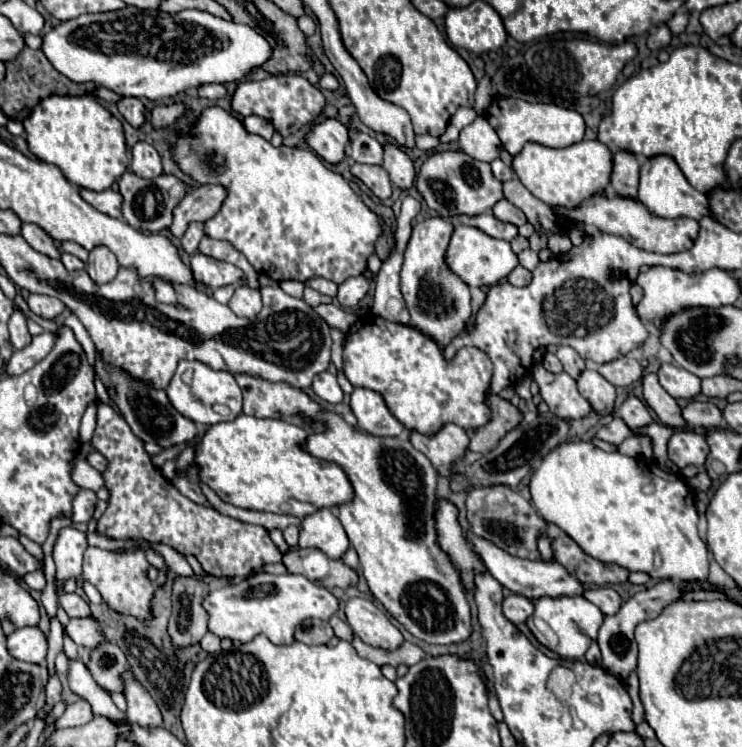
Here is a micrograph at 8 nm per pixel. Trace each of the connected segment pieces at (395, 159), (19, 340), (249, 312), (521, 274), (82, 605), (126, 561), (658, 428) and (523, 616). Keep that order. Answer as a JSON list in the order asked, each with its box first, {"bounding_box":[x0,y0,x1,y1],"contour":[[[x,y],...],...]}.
[{"bounding_box":[381,143,415,189],"contour":[[[385,143],[383,145],[383,165],[381,165],[391,181],[399,187],[399,189],[409,189],[415,183],[415,169],[413,169],[413,161],[407,157],[407,153],[393,145],[393,143]]]},{"bounding_box":[9,309,31,349],"contour":[[[17,309],[9,317],[9,333],[11,333],[11,343],[15,349],[23,349],[25,345],[31,343],[31,335],[27,331],[27,317]]]},{"bounding_box":[229,285,261,319],"contour":[[[239,285],[229,301],[229,309],[235,315],[253,319],[253,315],[257,315],[261,311],[261,293],[257,289],[247,287],[247,285],[243,285],[243,287]]]},{"bounding_box":[507,265,531,287],"contour":[[[517,265],[517,267],[509,273],[507,281],[509,281],[511,285],[515,285],[515,287],[525,287],[525,285],[531,283],[531,271],[527,271],[525,267]]]},{"bounding_box":[55,581,89,617],"contour":[[[55,581],[55,589],[59,595],[59,605],[65,609],[69,617],[89,617],[89,605],[77,593],[65,593],[63,585]]]},{"bounding_box":[81,549,155,623],"contour":[[[87,549],[85,551],[85,563],[81,577],[97,587],[105,603],[123,615],[131,615],[135,619],[141,619],[145,623],[151,617],[151,601],[155,595],[155,585],[147,577],[147,569],[151,565],[145,559],[145,553],[141,549],[135,551],[103,551],[103,549]]]},{"bounding_box":[633,423,681,465],"contour":[[[651,423],[647,427],[641,427],[641,429],[635,429],[633,433],[645,433],[653,439],[653,457],[655,461],[661,465],[661,459],[667,461],[669,459],[667,453],[667,441],[669,437],[675,433],[675,431],[681,431],[681,429],[671,429],[671,427],[665,427],[661,423]]]},{"bounding_box":[503,595,533,625],"contour":[[[509,595],[505,601],[503,601],[503,613],[509,621],[513,621],[515,625],[519,623],[525,623],[529,619],[529,615],[533,615],[533,601],[529,601],[527,597],[523,595]]]}]

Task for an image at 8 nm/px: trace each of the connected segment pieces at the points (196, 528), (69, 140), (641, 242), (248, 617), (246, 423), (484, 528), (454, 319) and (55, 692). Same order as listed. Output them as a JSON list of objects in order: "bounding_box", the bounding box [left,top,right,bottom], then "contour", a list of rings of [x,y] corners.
[{"bounding_box":[91,403,281,577],"contour":[[[99,403],[97,427],[91,443],[99,453],[109,461],[105,477],[105,487],[111,493],[109,507],[99,519],[97,531],[113,537],[143,537],[149,541],[165,543],[179,553],[193,555],[209,575],[225,577],[247,577],[251,569],[259,569],[269,563],[279,563],[281,553],[271,541],[265,527],[241,523],[233,517],[221,515],[213,507],[197,505],[191,499],[183,497],[151,463],[149,453],[143,447],[143,441],[137,439],[131,427],[117,415],[109,405]]]},{"bounding_box":[23,95,129,191],"contour":[[[51,95],[33,109],[23,125],[31,153],[45,163],[57,165],[77,187],[105,191],[125,173],[129,165],[121,121],[101,107],[91,95]]]},{"bounding_box":[553,195,699,253],"contour":[[[591,195],[585,199],[585,203],[579,203],[575,209],[565,207],[553,207],[553,213],[557,217],[571,217],[585,225],[595,225],[599,231],[621,235],[631,245],[653,251],[653,253],[679,253],[693,247],[697,235],[699,235],[699,221],[689,217],[677,217],[677,219],[663,219],[653,215],[639,199],[621,199],[619,195]]]},{"bounding_box":[203,573,337,645],"contour":[[[261,573],[251,579],[243,579],[239,585],[223,585],[213,589],[203,607],[209,613],[209,631],[217,637],[229,637],[233,641],[247,643],[255,635],[267,635],[275,645],[295,643],[295,629],[305,619],[323,619],[327,621],[337,613],[337,597],[303,575],[269,575]]]},{"bounding_box":[195,415,353,519],"contour":[[[237,415],[227,423],[211,425],[195,451],[201,479],[225,503],[243,509],[287,513],[303,519],[319,509],[353,501],[353,485],[337,463],[309,455],[303,445],[309,433],[301,425],[283,419],[259,419]]]},{"bounding_box":[467,487,547,559],"contour":[[[475,487],[467,495],[467,519],[477,537],[521,559],[537,559],[537,541],[539,537],[547,537],[547,521],[535,513],[529,501],[509,487]]]},{"bounding_box":[401,217,473,347],"contour":[[[431,217],[417,223],[407,243],[405,261],[401,267],[401,293],[411,313],[409,325],[435,339],[441,347],[445,347],[453,337],[461,335],[469,317],[473,315],[469,287],[445,263],[445,249],[451,233],[453,223],[449,219]]]},{"bounding_box":[37,673,62,719],"contour":[[[57,673],[53,675],[45,687],[45,704],[37,712],[37,718],[45,719],[51,712],[53,706],[61,701],[62,685]]]}]

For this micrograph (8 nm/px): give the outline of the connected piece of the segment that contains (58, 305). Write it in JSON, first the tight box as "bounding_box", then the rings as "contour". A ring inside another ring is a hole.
{"bounding_box":[27,295,65,319],"contour":[[[29,295],[27,305],[29,305],[29,309],[31,309],[35,315],[39,315],[39,317],[43,317],[43,319],[55,319],[55,317],[61,315],[63,309],[65,309],[65,305],[63,305],[59,299],[47,297],[47,295]]]}

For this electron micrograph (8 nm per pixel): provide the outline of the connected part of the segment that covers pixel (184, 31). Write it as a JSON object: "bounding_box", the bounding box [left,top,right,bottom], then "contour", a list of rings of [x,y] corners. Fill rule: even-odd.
{"bounding_box":[43,7,273,101],"contour":[[[125,7],[111,13],[87,13],[53,27],[43,37],[43,53],[47,55],[51,65],[71,81],[91,81],[99,87],[115,91],[121,97],[145,97],[149,101],[167,99],[191,87],[201,87],[207,83],[239,81],[247,77],[253,69],[263,67],[263,63],[269,61],[271,51],[273,49],[269,47],[269,41],[253,31],[249,25],[225,21],[199,9],[181,11],[181,19],[155,9],[147,9],[145,19],[145,9],[137,7]]]}

